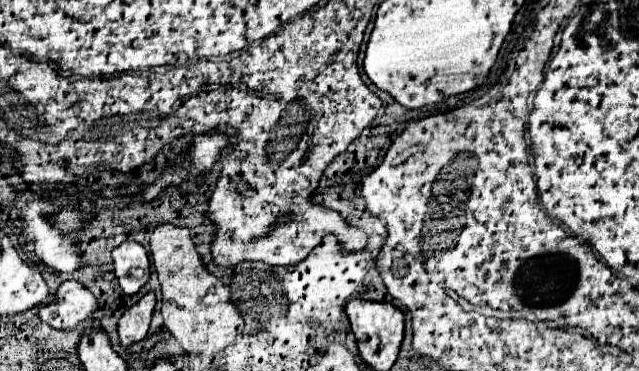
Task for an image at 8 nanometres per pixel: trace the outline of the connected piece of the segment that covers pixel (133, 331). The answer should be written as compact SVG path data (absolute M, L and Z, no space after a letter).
M147 293L139 303L129 307L119 319L119 341L123 347L131 347L133 343L147 337L149 321L155 307L155 295Z

